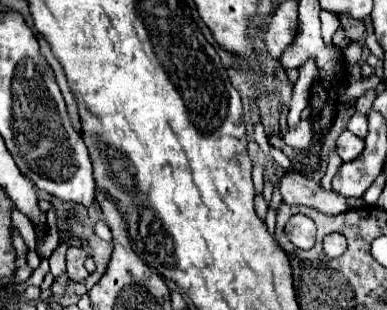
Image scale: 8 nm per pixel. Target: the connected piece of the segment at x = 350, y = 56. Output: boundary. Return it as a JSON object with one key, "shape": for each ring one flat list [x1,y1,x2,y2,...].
{"shape":[[351,42,351,44,345,48,345,54,343,54,347,66,357,64,359,58,361,58,361,52,363,52,363,44,359,44,359,42]]}

